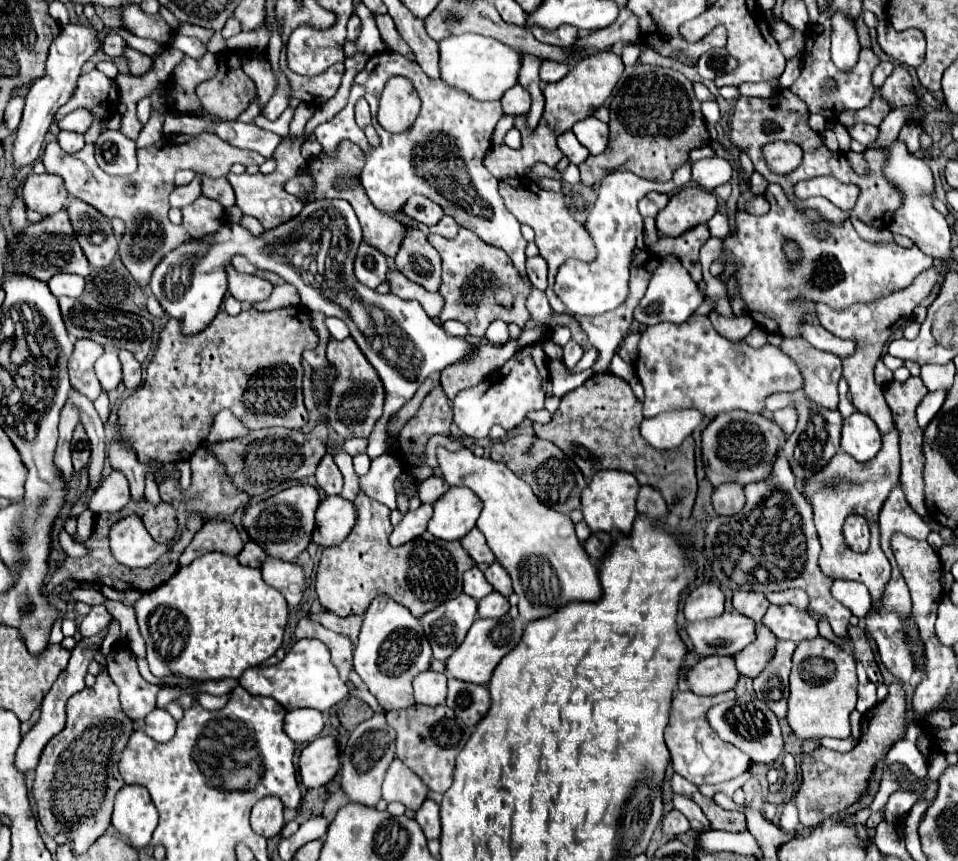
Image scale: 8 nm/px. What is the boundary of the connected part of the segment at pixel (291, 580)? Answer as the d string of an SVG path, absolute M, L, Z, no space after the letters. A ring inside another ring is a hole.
M267 557L261 565L263 581L283 593L289 607L295 607L305 591L305 575L297 563L289 563L277 557Z

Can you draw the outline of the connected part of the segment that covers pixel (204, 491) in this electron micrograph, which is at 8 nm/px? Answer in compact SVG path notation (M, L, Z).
M201 447L201 451L197 451L195 457L191 457L191 477L193 477L193 487L189 493L181 491L179 481L165 479L159 483L161 499L165 503L175 503L177 519L183 519L183 517L187 519L187 515L191 511L197 511L203 517L205 515L231 515L239 507L245 507L249 503L249 499L245 499L245 495L241 495L241 491L237 491L233 487L233 483L229 483L229 477L225 475L225 469L221 467L221 463L217 463L217 459L213 459L213 455L209 455L209 451L205 451L205 447Z

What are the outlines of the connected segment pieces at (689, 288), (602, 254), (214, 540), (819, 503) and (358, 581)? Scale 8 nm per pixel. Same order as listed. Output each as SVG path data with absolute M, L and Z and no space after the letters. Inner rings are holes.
M669 255L669 257L661 259L659 267L653 271L647 293L639 301L639 305L635 307L635 319L639 323L645 323L645 325L655 325L655 323L663 323L663 321L683 323L695 313L695 309L701 303L703 303L703 293L699 291L697 283L685 271L685 267L679 263L679 259Z
M691 163L679 167L669 181L653 181L639 177L631 171L613 171L605 175L599 187L599 197L585 221L585 229L591 235L597 257L587 263L579 259L567 259L557 273L557 297L565 303L571 315L581 317L597 317L603 315L617 305L621 305L627 297L627 281L629 281L629 265L635 257L635 249L643 243L643 217L637 209L637 203L649 191L661 191L673 195L673 191L683 189L691 181Z
M207 521L193 541L187 545L183 551L179 563L189 565L197 557L211 553L211 551L221 551L225 555L237 555L243 547L243 541L239 537L239 531L233 527L233 523L227 521Z
M893 427L889 433L883 435L883 447L877 453L875 459L857 463L851 455L847 453L837 453L829 467L825 471L819 471L809 483L805 483L803 491L809 495L813 503L813 515L815 515L815 527L821 539L821 557L819 557L819 567L825 571L825 575L833 579L853 579L863 585L867 585L869 593L873 599L879 599L885 583L891 577L891 565L881 551L879 545L879 511L883 503L887 501L889 493L899 485L899 431ZM857 513L867 519L869 529L871 529L871 547L865 553L855 553L849 547L845 547L841 527L847 515Z
M363 491L355 499L359 511L357 523L349 537L335 547L325 547L317 567L317 597L327 611L341 617L363 613L375 595L385 593L397 603L421 617L437 605L463 593L463 573L475 565L459 541L443 541L425 531L423 537L401 547L389 545L391 521L389 507L367 497Z

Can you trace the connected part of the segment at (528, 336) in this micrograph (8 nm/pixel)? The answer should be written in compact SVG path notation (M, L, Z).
M527 325L521 331L519 339L509 339L505 345L491 345L491 343L473 345L473 351L465 359L461 359L441 371L441 387L447 393L449 401L453 401L459 391L481 383L485 377L489 377L493 371L497 371L503 363L507 363L513 357L513 353L521 345L539 341L544 335L543 331L537 331Z

